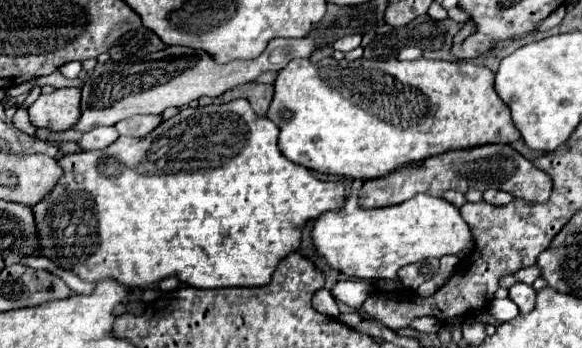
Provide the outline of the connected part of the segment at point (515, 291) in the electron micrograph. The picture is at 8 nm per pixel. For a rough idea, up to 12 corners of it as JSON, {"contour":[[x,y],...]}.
{"contour":[[523,282],[509,288],[509,298],[527,314],[535,306],[535,290]]}

